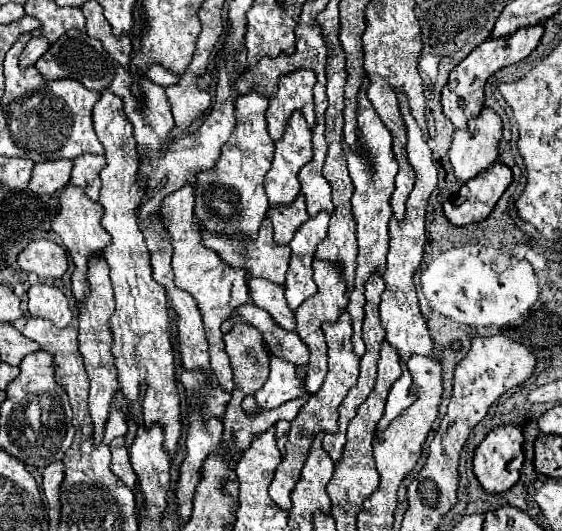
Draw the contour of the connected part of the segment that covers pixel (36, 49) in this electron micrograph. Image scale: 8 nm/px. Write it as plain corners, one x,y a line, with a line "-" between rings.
32,34
32,38
30,38
30,42
26,44
26,48
22,50
22,54
20,54
20,68
28,68
28,66
32,66
46,50
48,50
50,46
48,46
48,42
42,38
42,36
38,36
38,34

